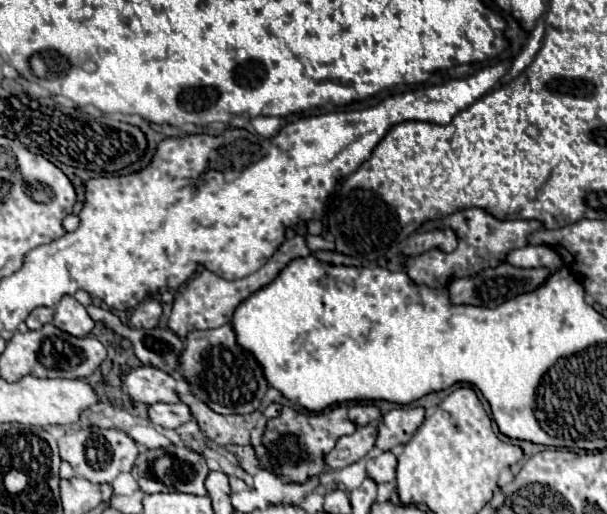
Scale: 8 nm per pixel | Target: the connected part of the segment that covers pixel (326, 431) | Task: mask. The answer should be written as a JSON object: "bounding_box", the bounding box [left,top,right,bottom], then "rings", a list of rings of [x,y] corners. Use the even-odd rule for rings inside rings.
{"bounding_box":[255,407,357,483],"rings":[[[283,407],[281,415],[275,419],[267,419],[263,447],[255,447],[257,457],[261,459],[263,467],[271,467],[285,483],[297,481],[303,483],[311,475],[325,471],[323,457],[329,453],[337,439],[343,435],[351,435],[357,427],[347,417],[347,407],[331,407],[321,413],[307,413],[295,411],[291,407]]]}

